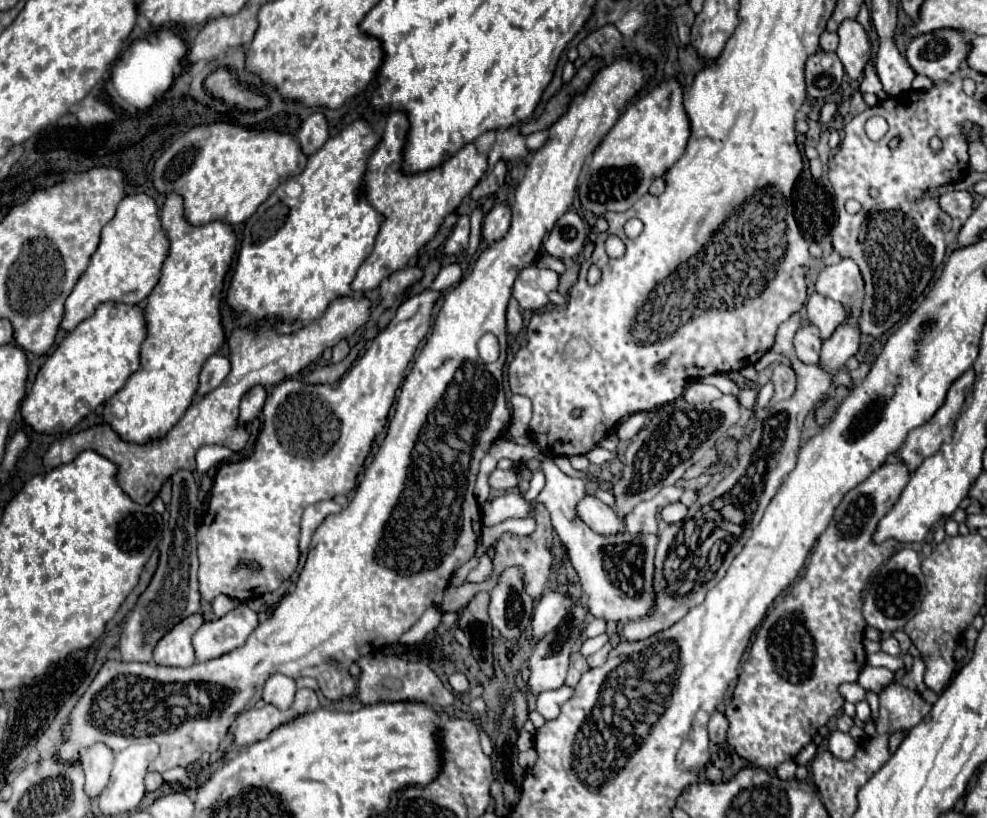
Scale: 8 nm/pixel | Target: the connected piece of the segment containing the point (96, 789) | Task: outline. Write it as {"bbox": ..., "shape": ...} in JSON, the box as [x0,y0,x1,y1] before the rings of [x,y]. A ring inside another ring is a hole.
{"bbox":[82,743,114,797],"shape":[[[94,743],[92,747],[88,747],[84,751],[84,755],[82,755],[82,765],[86,771],[84,791],[90,797],[98,797],[100,791],[106,787],[110,769],[112,769],[112,761],[114,761],[114,753],[104,743]]]}

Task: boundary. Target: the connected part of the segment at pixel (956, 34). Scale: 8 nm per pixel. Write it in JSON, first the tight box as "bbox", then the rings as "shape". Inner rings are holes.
{"bbox":[906,29,970,81],"shape":[[[938,29],[914,37],[906,49],[906,61],[914,73],[940,81],[950,79],[960,69],[968,49],[970,45],[960,31]]]}

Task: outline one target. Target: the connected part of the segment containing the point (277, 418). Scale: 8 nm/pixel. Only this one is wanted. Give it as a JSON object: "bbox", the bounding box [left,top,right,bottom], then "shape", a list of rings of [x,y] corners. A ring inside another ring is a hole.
{"bbox":[196,291,440,603],"shape":[[[424,291],[420,295],[414,295],[410,299],[406,299],[398,311],[396,311],[396,317],[388,323],[388,327],[378,333],[370,345],[370,349],[366,349],[366,353],[350,367],[350,371],[346,375],[342,375],[342,379],[336,383],[336,385],[312,385],[308,381],[298,381],[298,379],[284,379],[284,383],[278,383],[266,403],[264,403],[264,423],[262,423],[262,431],[256,439],[256,445],[254,445],[254,451],[252,455],[236,461],[236,463],[224,463],[220,467],[220,471],[216,473],[216,479],[214,479],[213,487],[210,492],[210,503],[208,503],[208,511],[206,511],[206,517],[204,517],[204,523],[202,527],[198,529],[196,533],[196,539],[198,539],[198,561],[200,561],[200,569],[198,569],[198,583],[200,583],[200,595],[204,601],[212,603],[218,595],[228,595],[232,599],[238,599],[238,601],[248,601],[252,597],[260,597],[264,593],[270,593],[270,591],[276,591],[298,567],[298,537],[300,537],[300,519],[302,519],[302,513],[308,505],[314,505],[314,503],[320,503],[320,501],[326,501],[326,499],[334,499],[336,495],[350,495],[354,489],[356,489],[356,477],[358,473],[362,471],[364,467],[364,461],[366,457],[370,455],[370,447],[372,447],[372,441],[376,439],[376,435],[384,429],[386,425],[386,419],[388,419],[388,413],[390,413],[390,407],[394,403],[394,395],[396,395],[396,389],[400,387],[402,379],[404,379],[404,369],[408,367],[410,359],[414,357],[416,353],[416,347],[420,345],[420,341],[426,337],[428,329],[430,329],[430,317],[432,317],[432,307],[436,303],[440,293],[436,291]]]}

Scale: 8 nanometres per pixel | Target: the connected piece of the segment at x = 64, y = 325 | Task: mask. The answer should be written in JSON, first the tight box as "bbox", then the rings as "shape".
{"bbox":[60,193,168,333],"shape":[[[146,193],[124,197],[118,205],[114,219],[102,229],[100,247],[94,253],[86,273],[80,277],[74,291],[66,299],[60,329],[66,333],[72,331],[104,301],[142,303],[156,287],[166,257],[168,233],[160,223],[160,211],[156,201]]]}

